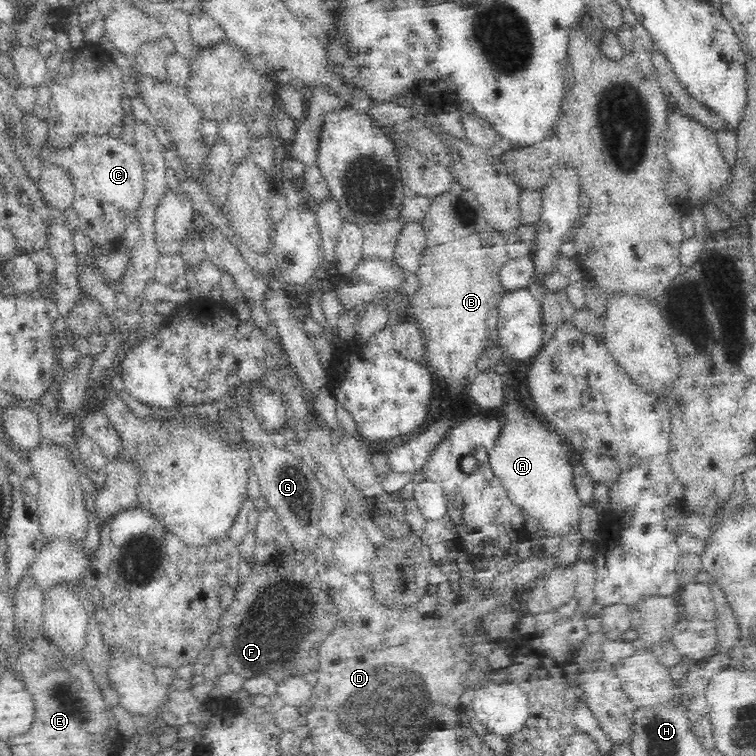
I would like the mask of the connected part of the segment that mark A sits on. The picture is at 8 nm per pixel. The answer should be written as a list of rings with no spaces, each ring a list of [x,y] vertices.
[[[508,395],[506,404],[501,408],[500,419],[504,422],[504,430],[498,437],[494,448],[489,452],[491,469],[500,482],[506,487],[510,500],[521,508],[526,516],[534,516],[539,520],[538,538],[547,536],[564,536],[570,532],[570,526],[580,524],[580,508],[584,504],[579,499],[574,486],[573,465],[570,463],[569,447],[552,429],[548,428],[540,416],[528,411],[516,395]]]

